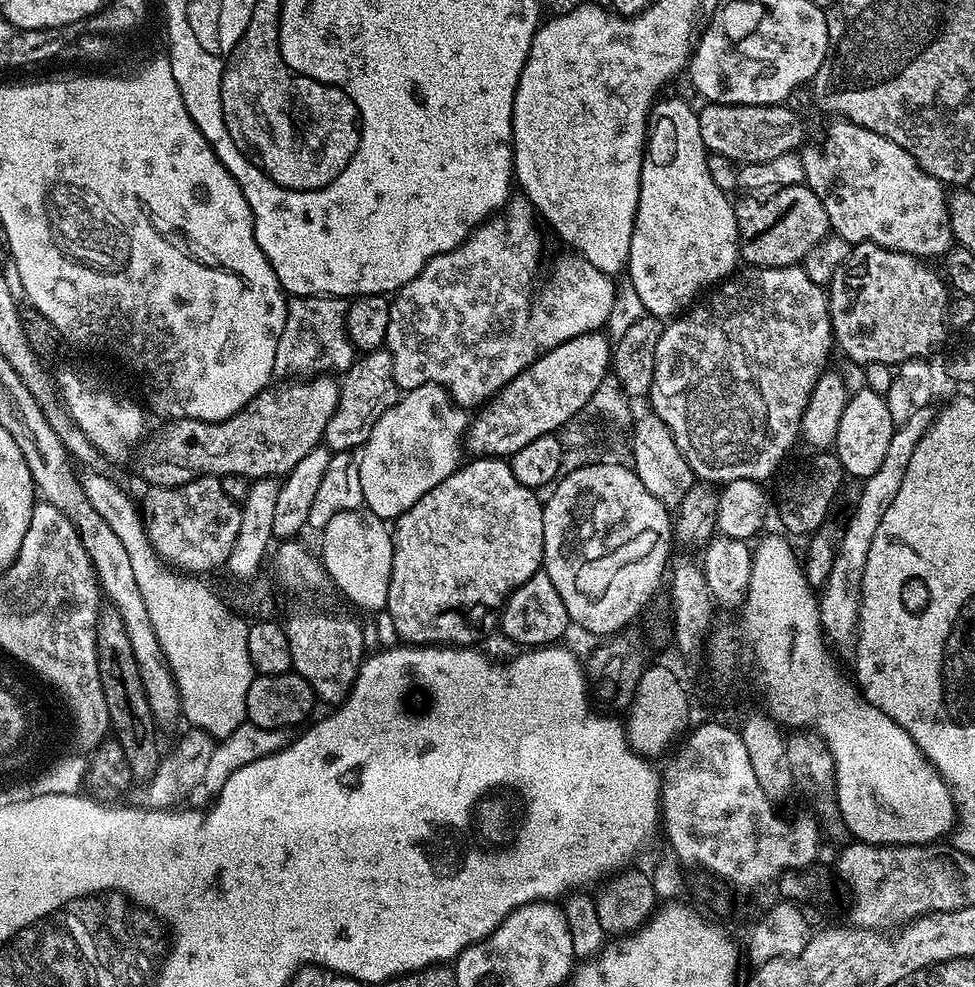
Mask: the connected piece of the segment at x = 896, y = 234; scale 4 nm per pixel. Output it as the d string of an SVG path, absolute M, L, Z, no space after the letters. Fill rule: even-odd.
M837 124L836 140L826 141L824 152L803 153L804 183L818 194L829 229L853 246L877 244L917 258L943 257L954 244L945 185L923 172L898 142L857 124Z

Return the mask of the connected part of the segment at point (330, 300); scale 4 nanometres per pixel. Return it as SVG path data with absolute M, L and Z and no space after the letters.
M292 296L288 300L286 322L274 354L273 377L315 378L347 372L354 359L344 321L348 305L349 301L343 296Z

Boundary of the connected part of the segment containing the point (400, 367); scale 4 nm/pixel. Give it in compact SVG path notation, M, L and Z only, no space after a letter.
M516 194L495 214L469 234L454 250L438 254L424 264L416 277L402 286L390 300L390 322L384 343L392 356L392 373L400 390L417 388L423 384L440 384L448 392L458 408L476 410L505 388L522 370L526 370L542 354L570 338L578 338L587 332L598 332L605 327L614 304L617 281L602 270L596 274L562 272L562 280L554 290L554 314L530 316L528 292L530 282L535 288L550 280L550 274L540 269L540 255L544 252L544 240L540 237L541 225L538 213L528 197Z

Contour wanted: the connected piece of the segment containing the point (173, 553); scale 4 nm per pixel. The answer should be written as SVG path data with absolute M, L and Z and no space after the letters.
M199 476L177 488L152 488L149 496L142 500L144 523L148 539L156 546L156 552L171 567L184 574L204 574L210 568L227 565L230 550L234 550L234 538L238 538L241 505L222 490L215 476Z

